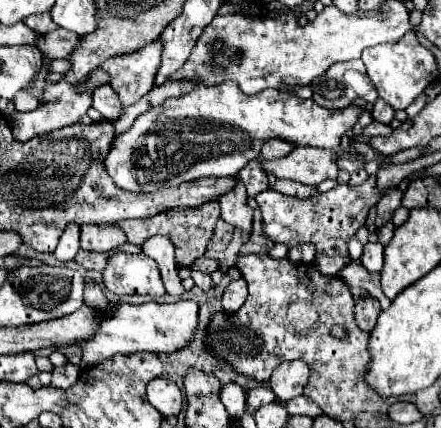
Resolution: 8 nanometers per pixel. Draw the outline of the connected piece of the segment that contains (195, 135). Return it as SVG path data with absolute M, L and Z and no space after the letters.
M231 80L217 86L197 86L193 92L167 98L161 106L141 114L127 132L113 140L103 164L121 190L139 194L205 176L235 176L247 160L257 158L261 144L273 136L293 146L335 150L347 130L357 124L361 112L359 106L329 110L275 88L247 96Z

